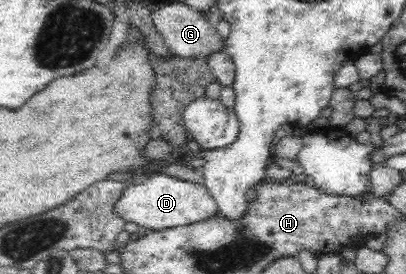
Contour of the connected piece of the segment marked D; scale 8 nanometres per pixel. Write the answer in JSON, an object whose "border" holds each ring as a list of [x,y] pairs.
{"border":[[[156,172],[135,182],[121,191],[121,197],[113,205],[113,212],[123,218],[125,223],[133,222],[138,227],[148,227],[151,231],[161,231],[179,225],[197,223],[215,215],[216,201],[207,191],[204,183],[181,180],[167,174]]]}

